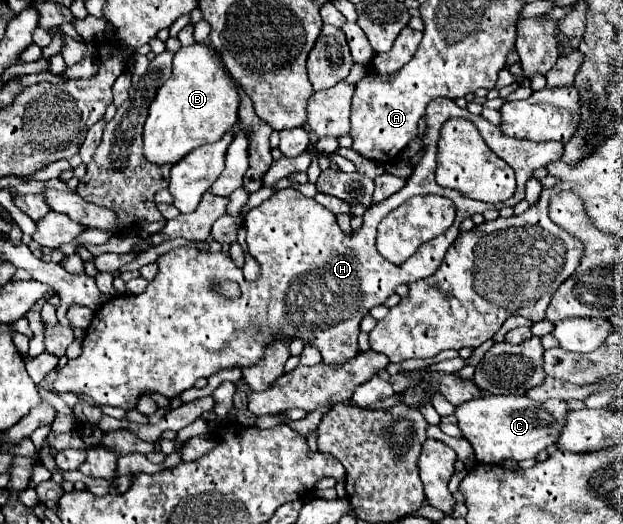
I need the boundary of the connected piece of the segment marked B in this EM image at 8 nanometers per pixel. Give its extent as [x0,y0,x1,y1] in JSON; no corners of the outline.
[144,43,238,165]

